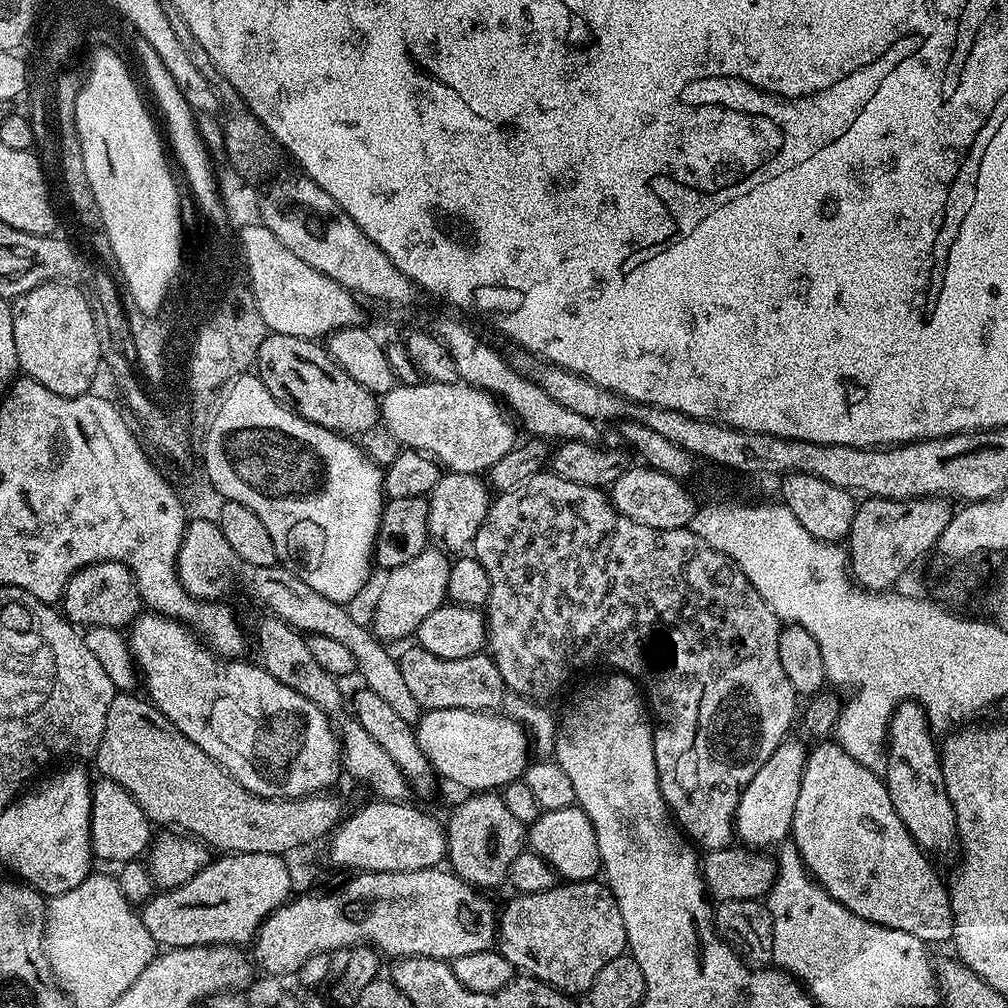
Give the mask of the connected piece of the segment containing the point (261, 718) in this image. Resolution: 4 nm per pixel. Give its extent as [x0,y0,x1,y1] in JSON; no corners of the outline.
[126,610,342,800]

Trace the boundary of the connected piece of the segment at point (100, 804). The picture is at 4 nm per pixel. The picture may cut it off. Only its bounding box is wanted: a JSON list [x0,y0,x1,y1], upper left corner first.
[92,779,154,866]

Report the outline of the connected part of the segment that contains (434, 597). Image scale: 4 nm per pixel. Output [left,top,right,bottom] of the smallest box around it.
[371,546,451,642]

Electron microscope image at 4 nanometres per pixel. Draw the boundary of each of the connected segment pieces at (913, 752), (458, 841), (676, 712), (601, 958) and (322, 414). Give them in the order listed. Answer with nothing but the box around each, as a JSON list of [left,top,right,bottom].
[[886,700,958,854],[446,791,526,890],[470,470,798,853],[498,879,628,994],[254,332,380,438]]

